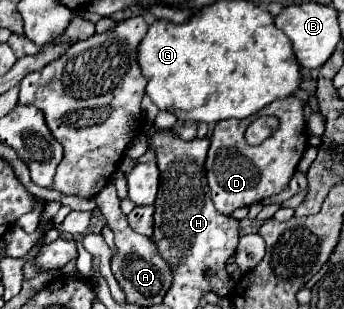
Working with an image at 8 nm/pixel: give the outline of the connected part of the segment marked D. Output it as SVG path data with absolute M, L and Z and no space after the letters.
M296 96L276 100L270 104L270 116L280 118L280 126L260 146L248 146L244 140L246 128L258 118L256 114L242 122L226 120L214 126L206 158L206 178L212 190L212 202L218 212L232 214L242 206L258 204L272 194L282 192L296 172L296 166L308 146L308 130L302 116L302 102Z

